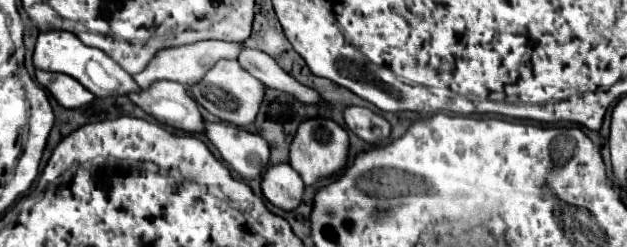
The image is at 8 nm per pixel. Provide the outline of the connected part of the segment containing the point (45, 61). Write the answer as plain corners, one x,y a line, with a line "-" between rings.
67,31
39,33
35,53
33,53
33,63
37,69
43,69
43,71
71,75
85,89
89,89
95,97
101,97
101,99
111,97
111,95
129,95
129,93
141,91
141,87
135,83
135,79
123,67
119,67
109,55
105,55
101,49
83,45
75,35
71,35

